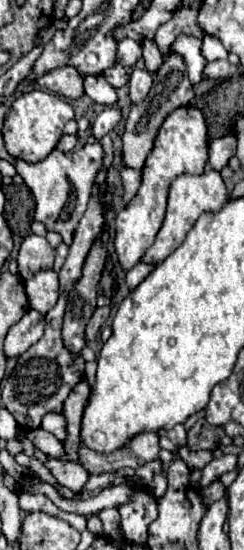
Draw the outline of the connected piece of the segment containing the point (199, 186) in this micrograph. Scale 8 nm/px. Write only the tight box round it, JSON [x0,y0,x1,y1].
[142,170,228,264]

